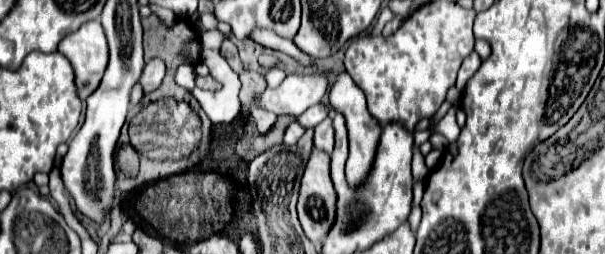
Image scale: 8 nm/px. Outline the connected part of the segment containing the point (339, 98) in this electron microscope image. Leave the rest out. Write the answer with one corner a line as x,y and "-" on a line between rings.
345,71
333,75
331,87
329,87
329,103
337,113
341,113
345,117
347,133
349,133
349,159
347,159
345,173
347,173
349,185
359,185
367,177
369,165
373,165
373,153
377,151
377,141
379,141
379,135
381,135
381,127
379,127
377,121
371,121
363,91
355,85
355,81

